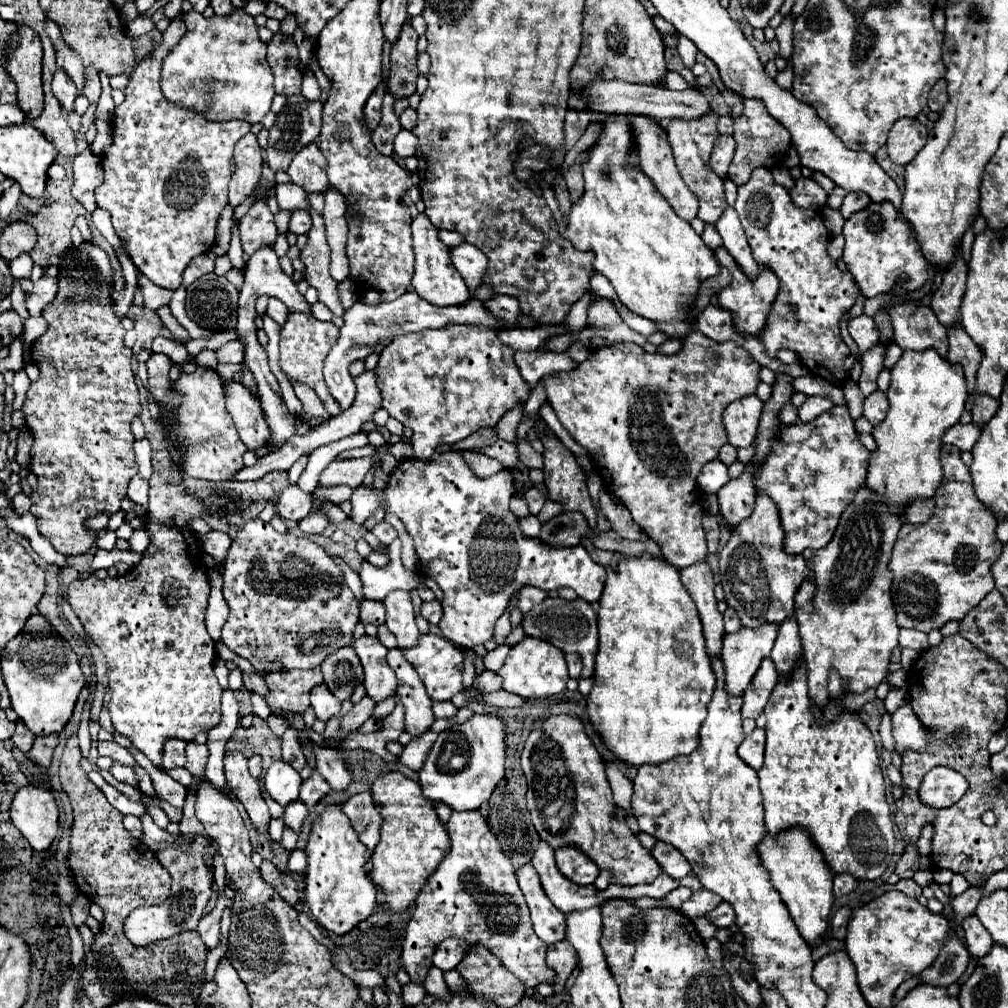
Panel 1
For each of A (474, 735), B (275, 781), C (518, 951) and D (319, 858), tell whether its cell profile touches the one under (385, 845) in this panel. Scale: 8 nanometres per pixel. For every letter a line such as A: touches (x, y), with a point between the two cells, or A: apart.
A: touches (423, 793)
B: apart
C: touches (437, 867)
D: touches (370, 878)

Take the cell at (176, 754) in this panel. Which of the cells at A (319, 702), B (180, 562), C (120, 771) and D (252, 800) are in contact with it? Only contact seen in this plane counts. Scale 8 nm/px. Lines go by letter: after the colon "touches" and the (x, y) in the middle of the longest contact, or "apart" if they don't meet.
A: apart
B: touches (163, 745)
C: apart
D: apart

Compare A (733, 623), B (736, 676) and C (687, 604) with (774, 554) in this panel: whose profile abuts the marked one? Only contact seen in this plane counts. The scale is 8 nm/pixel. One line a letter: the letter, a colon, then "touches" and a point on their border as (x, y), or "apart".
A: touches (737, 614)
B: touches (762, 624)
C: apart

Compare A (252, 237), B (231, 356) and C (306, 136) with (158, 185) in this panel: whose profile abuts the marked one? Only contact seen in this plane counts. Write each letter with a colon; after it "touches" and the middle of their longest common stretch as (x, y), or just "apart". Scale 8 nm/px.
A: apart
B: apart
C: apart

